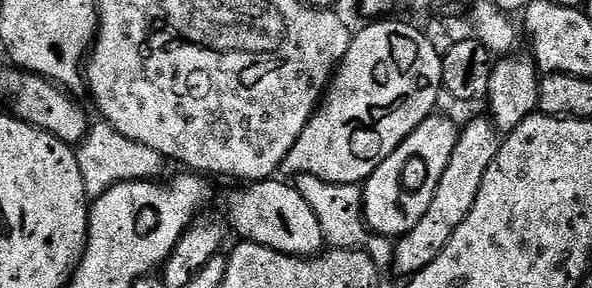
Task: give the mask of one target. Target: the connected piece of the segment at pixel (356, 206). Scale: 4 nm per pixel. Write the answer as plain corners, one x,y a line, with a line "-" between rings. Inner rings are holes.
314,174
295,177
294,186
306,198
310,210
314,210
314,218
318,218
318,226
322,226
325,241
332,248
358,248
366,250
381,270
392,268
392,259
396,253
396,245
389,237
380,236
370,231
364,221
364,190
358,184
331,184
322,178
314,178

